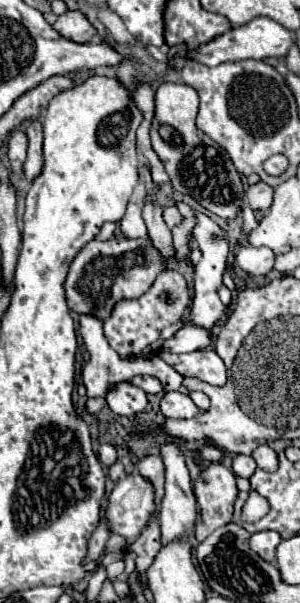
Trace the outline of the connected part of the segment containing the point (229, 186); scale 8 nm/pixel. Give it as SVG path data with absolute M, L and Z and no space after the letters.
M162 82L156 90L156 112L150 126L152 148L164 164L166 174L176 192L192 196L208 212L232 220L240 210L240 200L246 194L242 176L234 168L226 150L212 142L204 132L196 128L198 94L186 84Z

